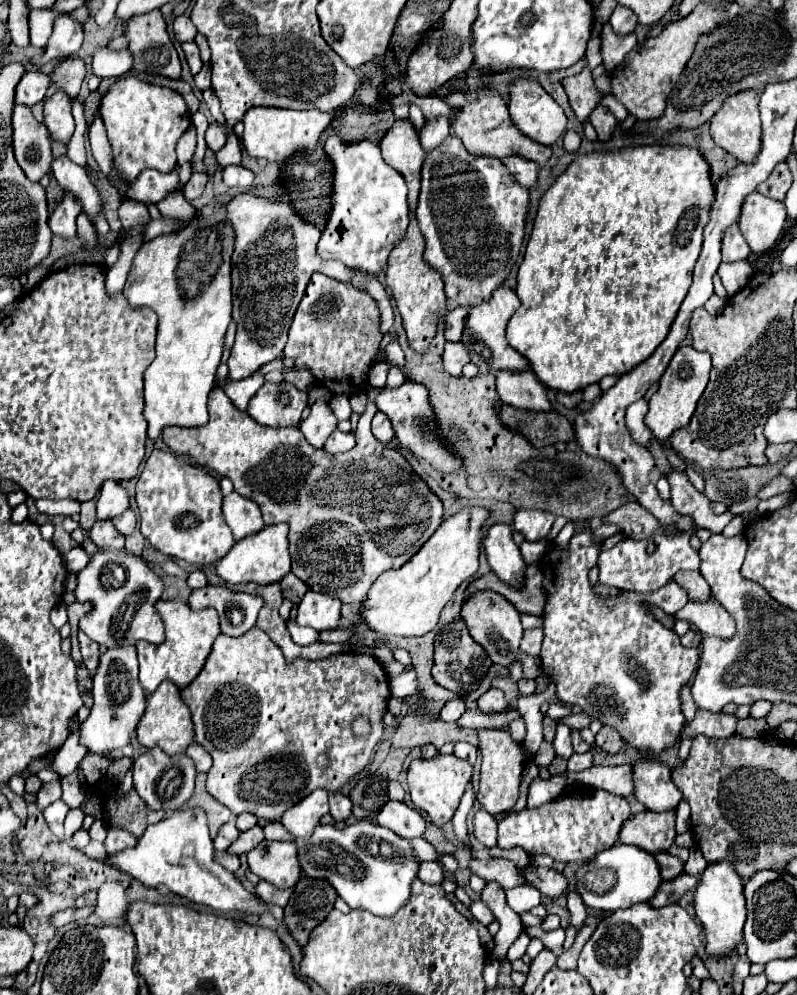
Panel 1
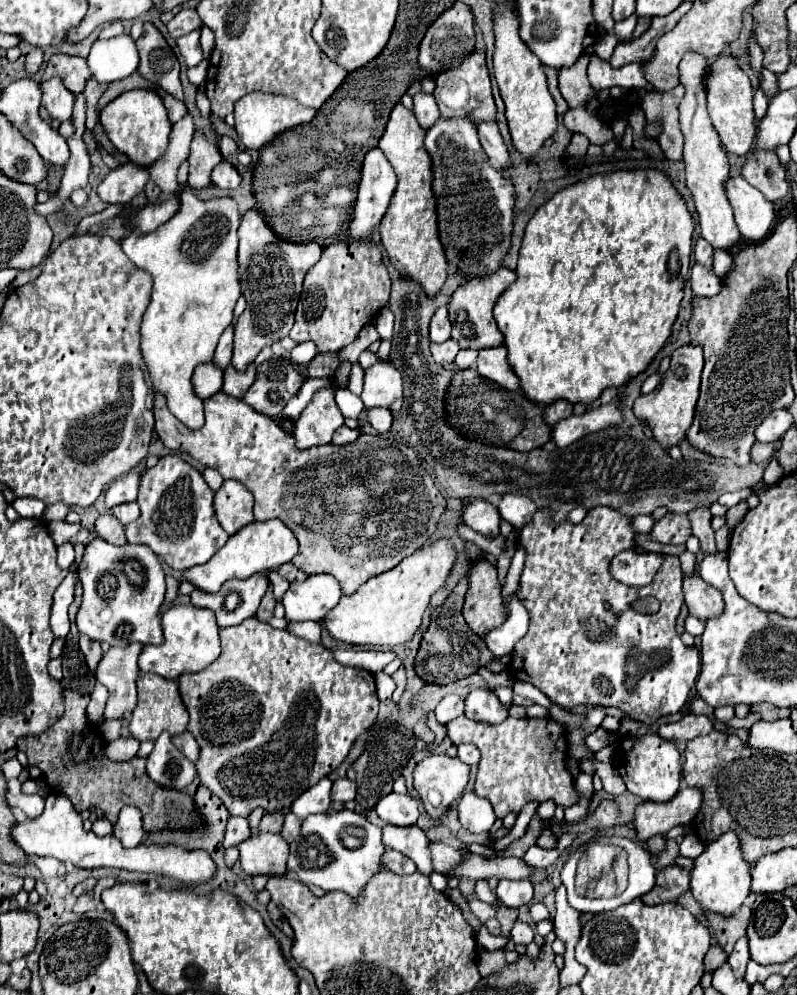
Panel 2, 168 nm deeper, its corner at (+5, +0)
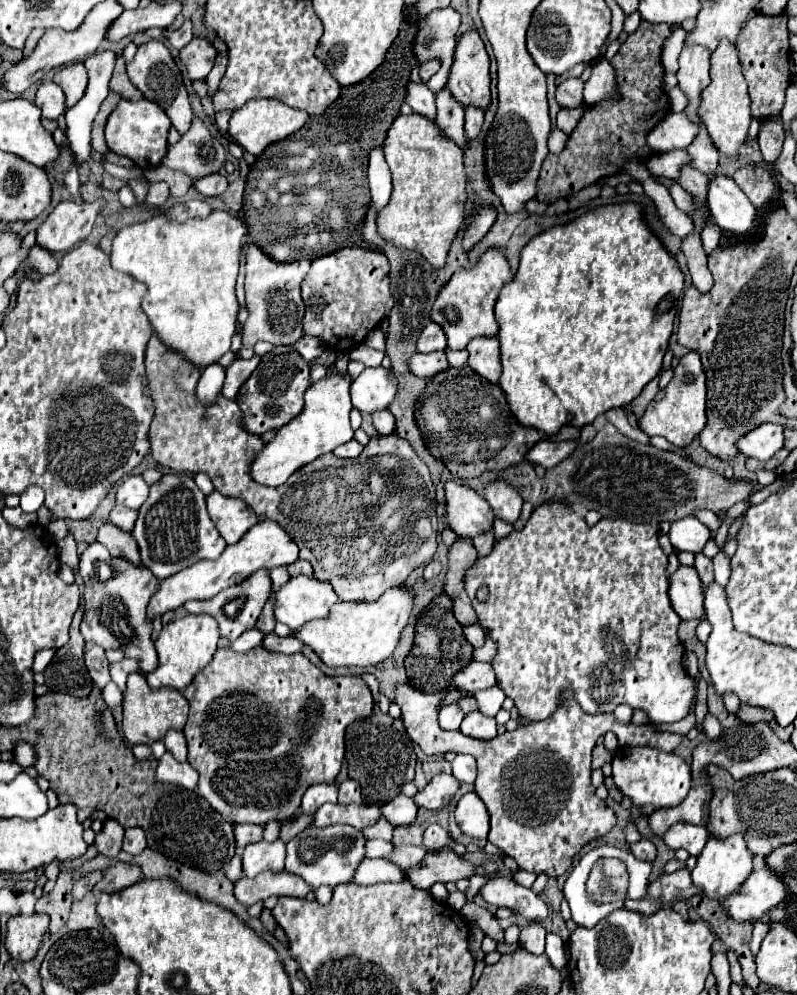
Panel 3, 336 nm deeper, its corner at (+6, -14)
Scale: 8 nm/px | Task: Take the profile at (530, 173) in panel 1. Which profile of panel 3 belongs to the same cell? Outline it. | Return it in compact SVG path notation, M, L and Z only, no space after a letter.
M465 106L465 134L477 138L483 126L483 110L479 106Z

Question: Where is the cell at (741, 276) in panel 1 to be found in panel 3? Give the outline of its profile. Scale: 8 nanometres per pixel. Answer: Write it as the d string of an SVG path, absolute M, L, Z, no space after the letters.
M715 224L715 226L707 226L705 232L701 234L703 236L703 246L705 246L705 252L709 254L713 248L719 246L719 238L721 238L721 228Z

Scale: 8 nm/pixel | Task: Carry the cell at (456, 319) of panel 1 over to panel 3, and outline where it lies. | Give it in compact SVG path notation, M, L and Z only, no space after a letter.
M429 322L417 340L417 352L435 352L435 350L445 350L447 348L447 338L441 326L435 322Z

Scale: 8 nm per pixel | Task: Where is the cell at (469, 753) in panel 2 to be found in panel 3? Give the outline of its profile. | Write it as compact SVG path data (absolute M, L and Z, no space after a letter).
M455 756L451 766L453 766L453 776L459 782L465 782L465 784L473 784L475 782L475 778L477 778L477 764L475 764L473 756Z

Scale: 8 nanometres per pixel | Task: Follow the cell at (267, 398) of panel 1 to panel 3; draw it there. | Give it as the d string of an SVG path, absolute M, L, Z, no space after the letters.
M273 346L271 352L261 356L257 370L247 378L237 395L243 413L242 426L248 432L261 435L261 422L265 430L277 430L293 420L303 410L303 394L309 388L309 364L293 346Z

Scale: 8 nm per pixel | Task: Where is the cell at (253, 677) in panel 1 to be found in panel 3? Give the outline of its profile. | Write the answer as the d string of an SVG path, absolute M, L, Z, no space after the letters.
M219 646L219 650L215 652L213 660L205 666L205 670L201 670L197 674L197 678L193 678L193 682L183 690L183 696L189 702L189 720L183 728L183 734L187 738L187 746L189 746L189 764L199 772L199 794L231 824L267 824L271 820L285 820L291 818L297 810L299 810L299 802L305 794L305 790L313 784L313 782L333 782L341 762L343 762L343 754L345 754L345 728L349 724L353 724L353 720L357 718L365 718L373 712L373 698L371 698L371 690L369 686L363 682L361 676L325 676L317 666L313 666L303 654L291 654L291 656L283 656L283 654L269 654L267 650L261 650L261 646L251 648L247 652L233 652L225 646Z

